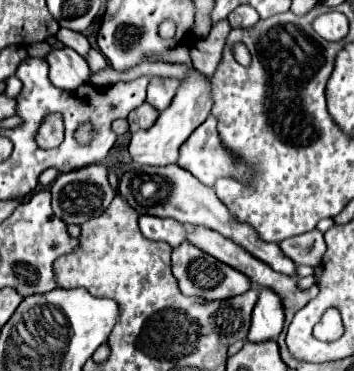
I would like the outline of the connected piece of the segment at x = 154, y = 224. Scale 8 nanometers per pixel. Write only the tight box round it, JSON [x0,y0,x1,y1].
[139,215,185,249]

